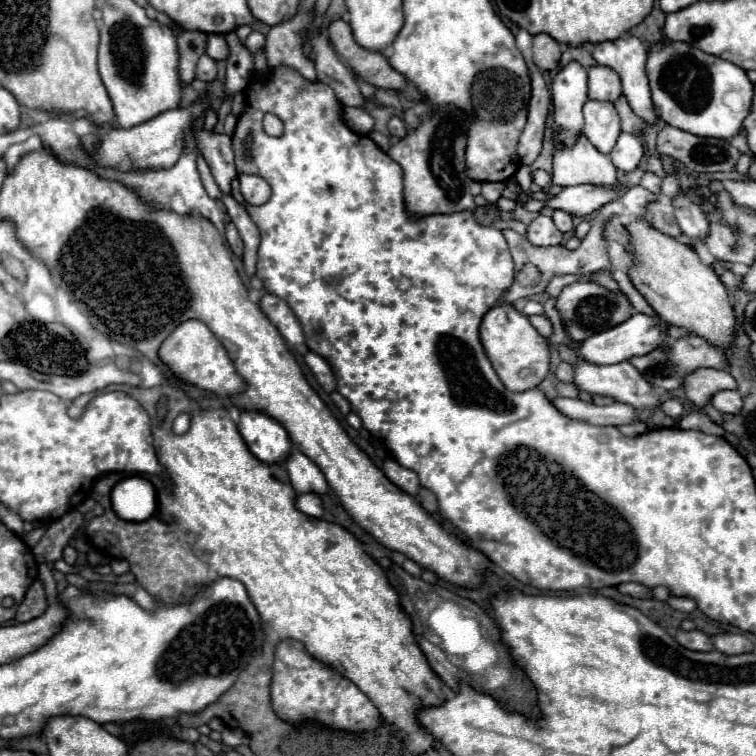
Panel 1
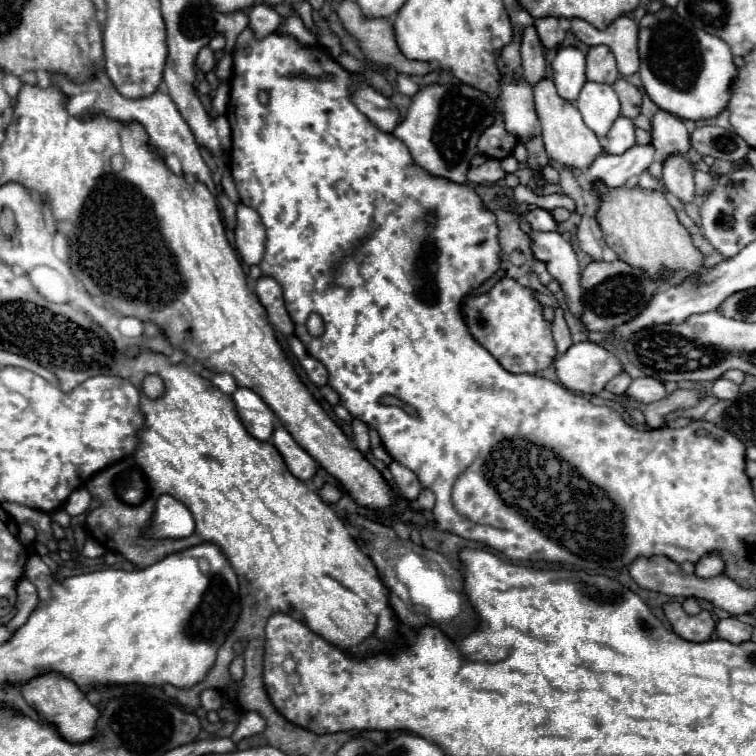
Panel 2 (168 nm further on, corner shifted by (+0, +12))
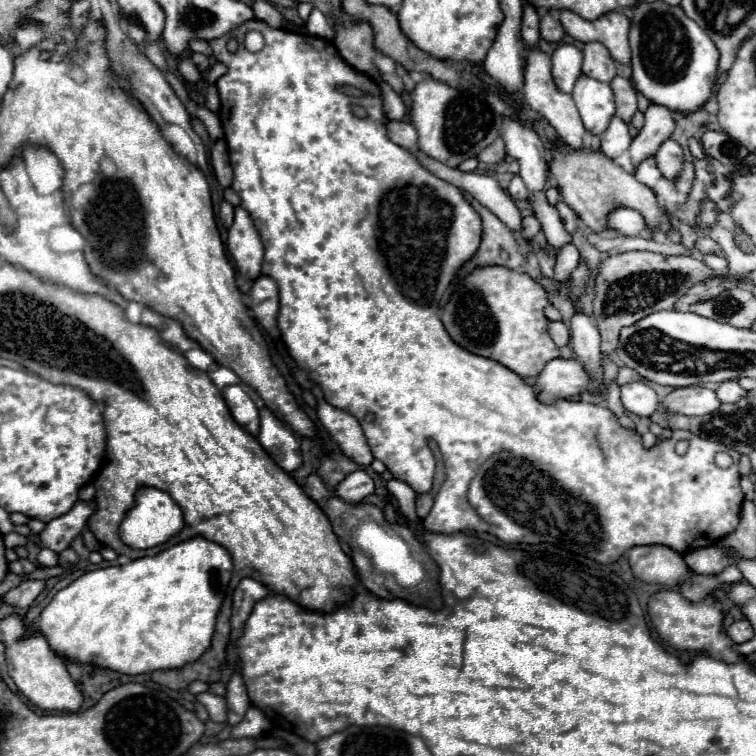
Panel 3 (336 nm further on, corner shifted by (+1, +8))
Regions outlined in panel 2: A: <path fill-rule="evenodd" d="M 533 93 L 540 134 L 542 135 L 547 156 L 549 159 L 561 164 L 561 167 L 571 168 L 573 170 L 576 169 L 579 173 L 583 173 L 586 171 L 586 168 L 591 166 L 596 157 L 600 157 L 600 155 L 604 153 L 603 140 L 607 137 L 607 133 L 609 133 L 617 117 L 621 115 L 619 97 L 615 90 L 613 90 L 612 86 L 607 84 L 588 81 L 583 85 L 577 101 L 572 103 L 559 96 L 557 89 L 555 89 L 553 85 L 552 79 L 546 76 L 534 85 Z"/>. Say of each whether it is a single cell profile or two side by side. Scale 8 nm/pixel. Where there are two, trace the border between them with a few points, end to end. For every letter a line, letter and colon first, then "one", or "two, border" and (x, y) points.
A: two, border (574, 103), (573, 105), (580, 113), (584, 123), (602, 140)

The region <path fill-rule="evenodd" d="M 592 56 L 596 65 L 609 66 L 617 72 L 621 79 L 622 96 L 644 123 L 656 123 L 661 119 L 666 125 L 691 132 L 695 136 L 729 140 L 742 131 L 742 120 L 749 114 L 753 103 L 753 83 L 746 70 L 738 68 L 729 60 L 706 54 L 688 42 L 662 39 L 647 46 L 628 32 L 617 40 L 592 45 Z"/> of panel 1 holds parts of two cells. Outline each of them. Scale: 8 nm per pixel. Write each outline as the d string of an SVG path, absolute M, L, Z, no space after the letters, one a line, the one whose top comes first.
M630 32L617 38L617 40L592 45L592 56L596 65L609 66L609 68L613 68L617 72L621 79L622 96L627 99L633 112L639 118L642 118L644 123L656 123L658 117L655 113L653 101L651 101L649 79L647 79L645 71L647 54L647 44L644 44L639 38L630 34Z
M662 39L654 41L647 49L645 71L649 79L651 101L658 119L663 120L666 125L708 138L729 140L742 131L742 120L749 114L750 105L753 103L753 83L746 70L738 68L729 60L706 54L688 42Z

